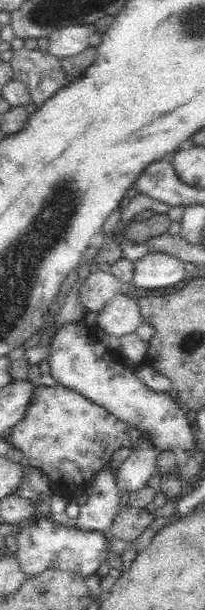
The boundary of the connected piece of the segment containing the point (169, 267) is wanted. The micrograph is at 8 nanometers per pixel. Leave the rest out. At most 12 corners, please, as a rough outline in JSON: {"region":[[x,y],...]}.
{"region":[[150,251],[134,261],[130,285],[166,289],[186,279],[184,262]]}

